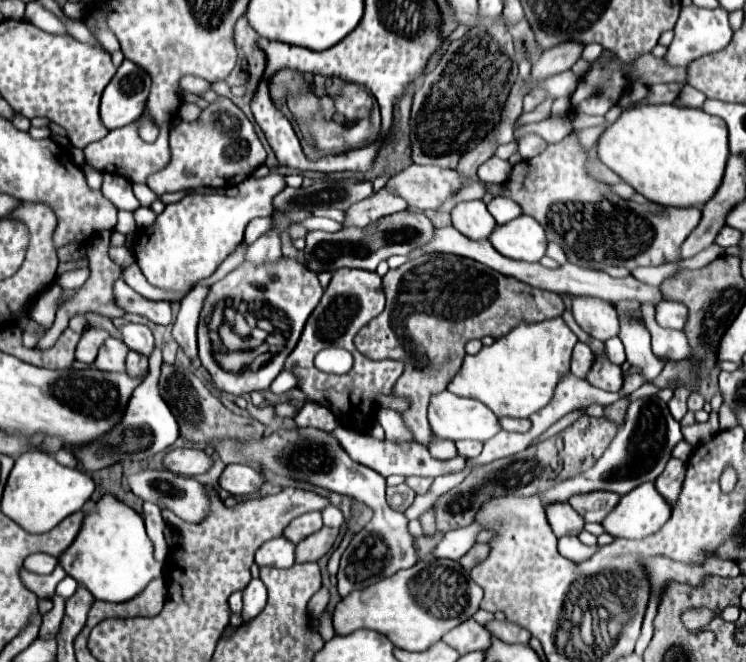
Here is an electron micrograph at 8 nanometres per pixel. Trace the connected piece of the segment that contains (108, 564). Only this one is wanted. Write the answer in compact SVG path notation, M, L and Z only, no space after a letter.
M104 495L94 511L84 515L78 537L58 557L58 563L70 577L84 585L94 599L122 603L142 593L152 579L162 577L164 565L154 559L152 551L152 541L146 535L142 517L114 495Z

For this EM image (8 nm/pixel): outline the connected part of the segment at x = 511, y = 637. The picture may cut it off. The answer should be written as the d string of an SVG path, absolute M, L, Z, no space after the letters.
M492 619L492 621L486 623L486 629L506 643L528 643L528 639L532 637L524 627L520 627L516 623L510 623L510 621Z

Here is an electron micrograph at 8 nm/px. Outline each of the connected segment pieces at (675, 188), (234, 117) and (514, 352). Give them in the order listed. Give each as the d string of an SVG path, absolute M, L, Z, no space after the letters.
M634 105L624 109L620 117L600 135L596 149L598 159L622 181L630 183L648 201L666 207L702 207L720 187L726 159L730 157L726 123L702 109L678 105Z
M218 97L206 109L202 109L200 117L192 123L180 123L170 132L171 150L170 165L148 179L148 187L156 195L186 191L194 187L234 187L242 183L246 177L254 173L256 167L264 165L266 151L254 131L254 125L246 119L246 115L226 97Z
M562 317L546 319L540 323L520 323L508 335L496 339L490 347L482 347L476 355L466 355L460 371L448 383L448 389L460 397L474 397L492 409L496 417L530 417L532 413L546 407L552 399L554 387L558 385L558 377L570 371L572 347L578 343L576 335L568 329Z

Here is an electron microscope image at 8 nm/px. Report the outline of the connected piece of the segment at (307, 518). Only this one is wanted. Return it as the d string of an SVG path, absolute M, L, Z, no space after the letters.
M314 511L314 513L306 513L306 515L292 519L282 535L286 539L290 539L292 543L300 543L302 539L306 539L308 535L312 535L318 529L322 529L322 515L318 511Z

